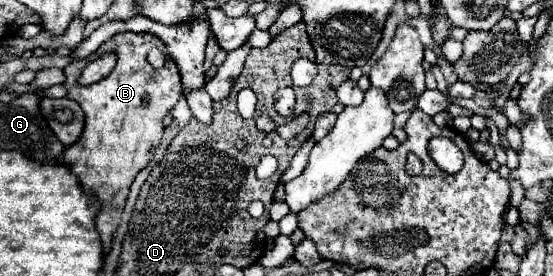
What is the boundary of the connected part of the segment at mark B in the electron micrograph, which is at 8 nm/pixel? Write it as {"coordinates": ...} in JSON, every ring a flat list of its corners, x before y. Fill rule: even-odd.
{"coordinates":[[119,32,105,44,101,44,85,60,71,62,65,68,67,96,81,104,85,112,85,130,81,138,65,150,63,164,81,180,83,190,91,192,99,202,95,228,101,234,105,256,109,254,115,232,119,230,119,220,127,202,129,188,135,176,153,160,157,146,161,144,161,136,165,130,163,116,181,98,181,80,177,66,167,56,165,66,153,70,153,66,147,62,147,52,151,48,159,48,161,52,165,52,163,42,153,34],[103,52,117,54,117,66,113,68,113,72,95,84,77,86,81,70]]}

